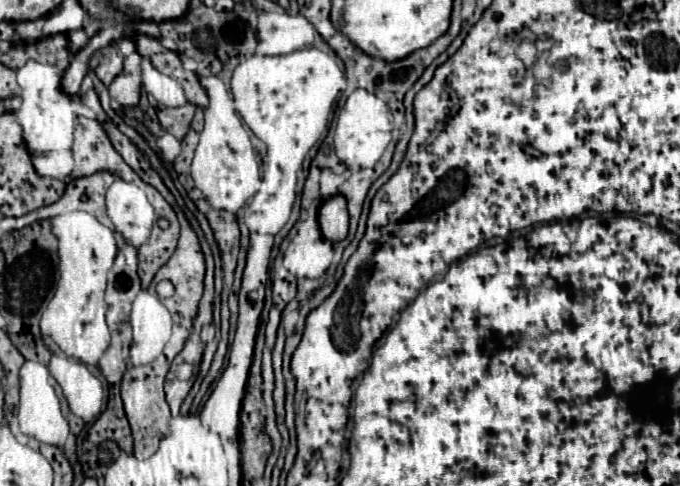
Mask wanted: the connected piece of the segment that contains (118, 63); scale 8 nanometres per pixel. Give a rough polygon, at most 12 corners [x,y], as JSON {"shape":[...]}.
{"shape":[[117,48],[105,54],[95,74],[105,86],[121,72],[123,56]]}

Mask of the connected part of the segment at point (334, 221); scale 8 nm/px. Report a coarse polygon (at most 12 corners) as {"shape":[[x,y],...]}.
{"shape":[[343,196],[319,208],[319,228],[329,242],[349,232],[349,212]]}

